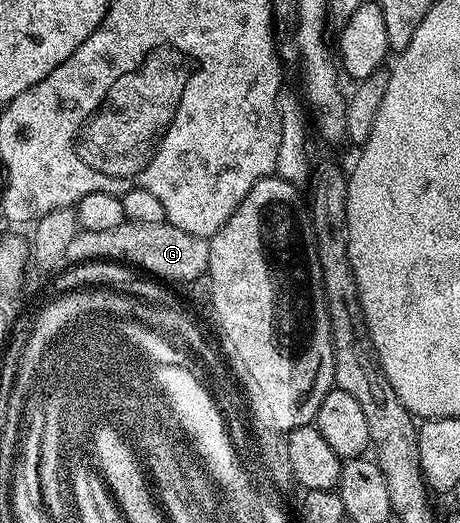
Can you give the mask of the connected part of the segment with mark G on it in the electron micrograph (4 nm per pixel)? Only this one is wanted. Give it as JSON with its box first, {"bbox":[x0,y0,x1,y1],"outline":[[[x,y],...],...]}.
{"bbox":[62,220,211,286],"outline":[[[123,220],[118,226],[106,230],[80,228],[67,243],[62,256],[68,259],[69,265],[89,260],[123,262],[149,277],[178,286],[176,284],[192,284],[195,280],[205,279],[210,248],[211,243],[205,237],[186,234],[186,230],[178,230],[178,226],[167,222]]]}

